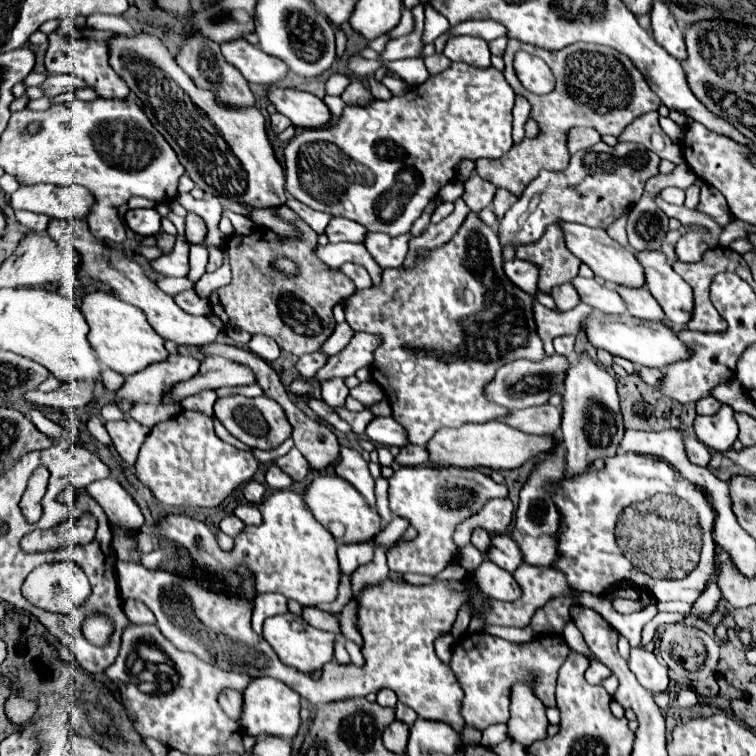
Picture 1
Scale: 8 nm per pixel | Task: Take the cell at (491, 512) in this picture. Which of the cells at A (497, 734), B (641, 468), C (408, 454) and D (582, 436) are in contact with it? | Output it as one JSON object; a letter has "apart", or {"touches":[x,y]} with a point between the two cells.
{"A":"apart","B":"apart","C":"apart","D":"apart"}

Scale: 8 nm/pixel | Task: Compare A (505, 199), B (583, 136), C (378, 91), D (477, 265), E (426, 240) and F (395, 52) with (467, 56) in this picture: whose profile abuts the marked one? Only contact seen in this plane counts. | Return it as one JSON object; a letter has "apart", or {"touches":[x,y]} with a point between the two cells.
{"A":"apart","B":"apart","C":"apart","D":"apart","E":"apart","F":"apart"}

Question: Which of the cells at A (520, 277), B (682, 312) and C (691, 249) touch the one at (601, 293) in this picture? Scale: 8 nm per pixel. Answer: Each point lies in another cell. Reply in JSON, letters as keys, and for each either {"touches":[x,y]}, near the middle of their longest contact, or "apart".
{"A":"apart","B":"apart","C":"apart"}

